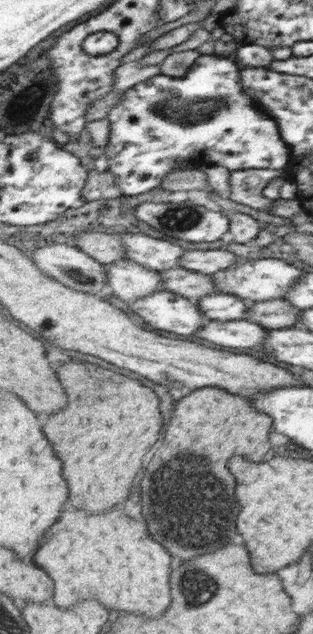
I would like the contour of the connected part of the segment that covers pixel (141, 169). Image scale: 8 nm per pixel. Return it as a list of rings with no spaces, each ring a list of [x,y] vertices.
[[[201,55],[183,77],[166,76],[160,73],[144,82],[139,82],[136,86],[129,88],[123,93],[119,98],[117,105],[114,105],[107,114],[107,119],[110,120],[111,133],[109,143],[105,147],[104,153],[108,158],[108,171],[115,174],[117,185],[122,189],[124,197],[136,196],[136,194],[158,188],[158,186],[162,184],[162,177],[165,174],[174,171],[173,166],[175,160],[185,159],[188,164],[200,169],[203,169],[206,166],[222,166],[228,168],[232,172],[250,169],[281,170],[284,169],[286,165],[290,164],[292,159],[292,148],[287,145],[287,142],[284,142],[279,123],[276,122],[266,110],[263,110],[263,107],[259,106],[258,102],[255,102],[255,98],[251,98],[251,94],[247,94],[247,87],[243,86],[241,67],[238,66],[232,58],[229,58],[228,55]]]

